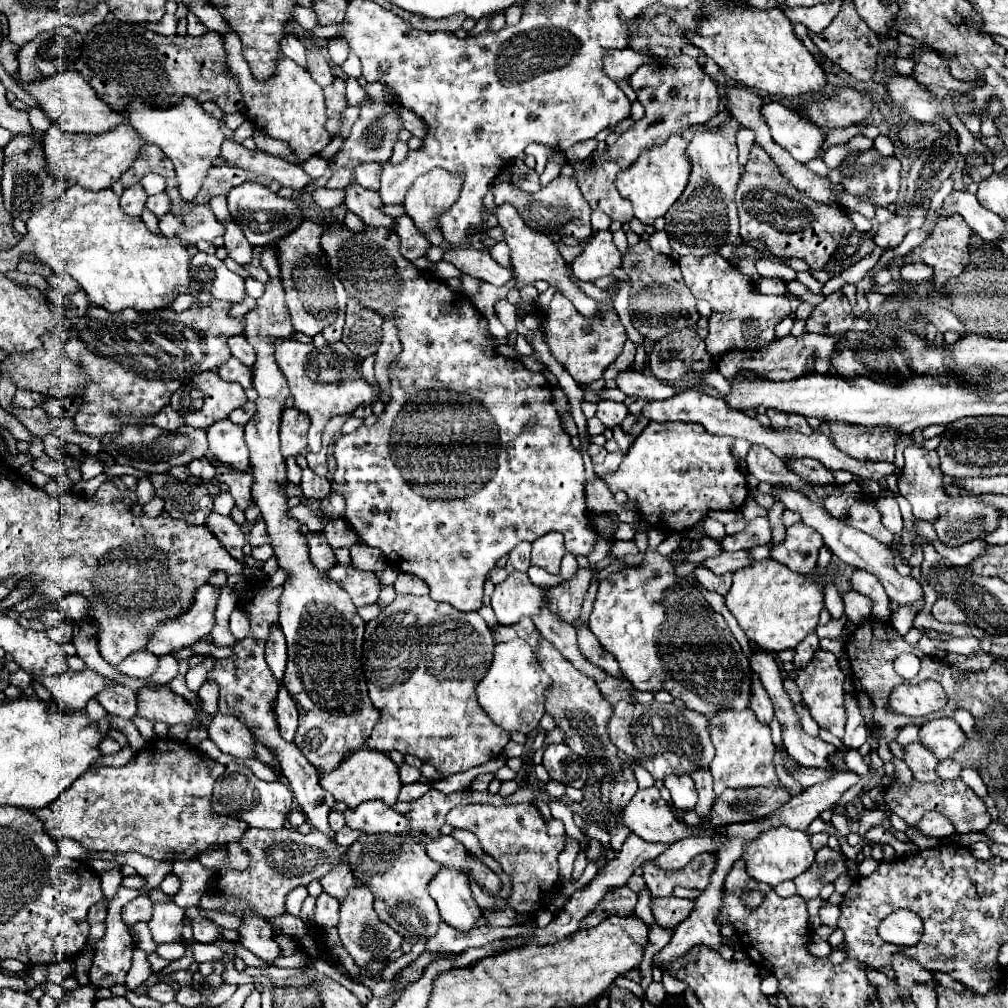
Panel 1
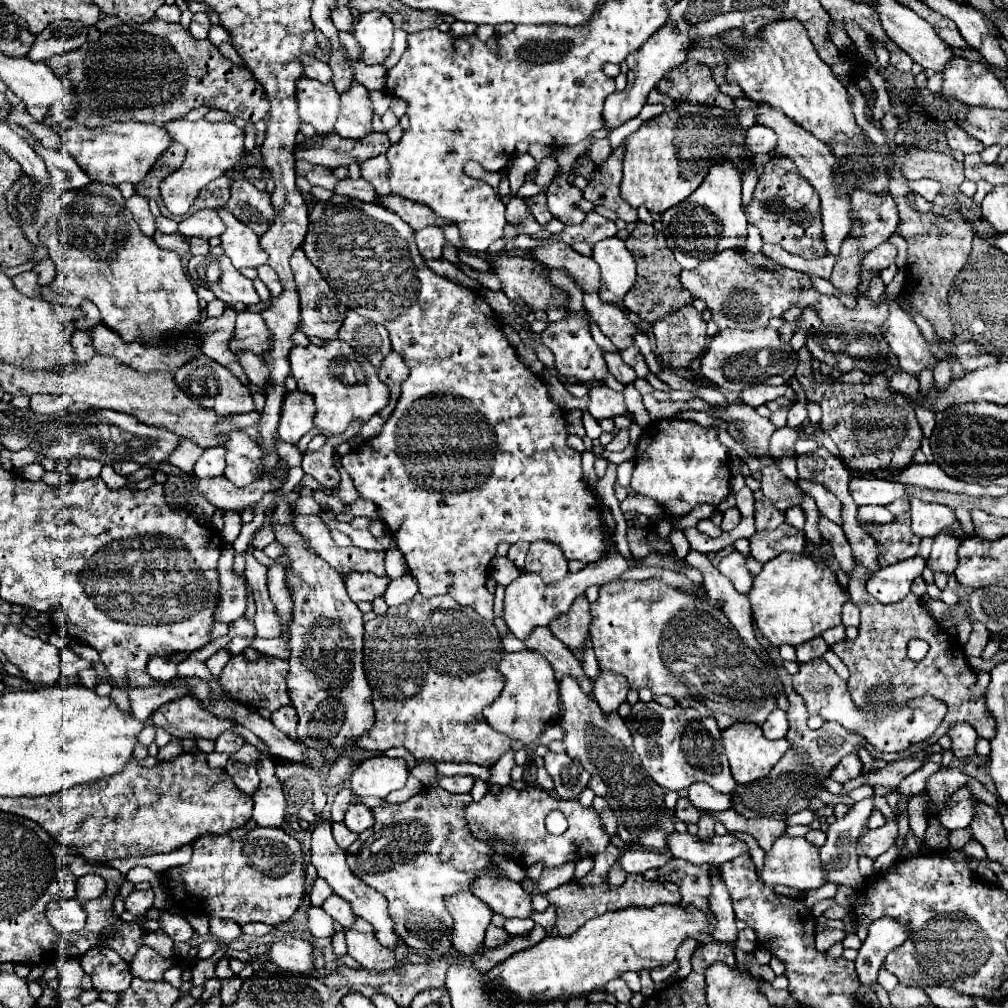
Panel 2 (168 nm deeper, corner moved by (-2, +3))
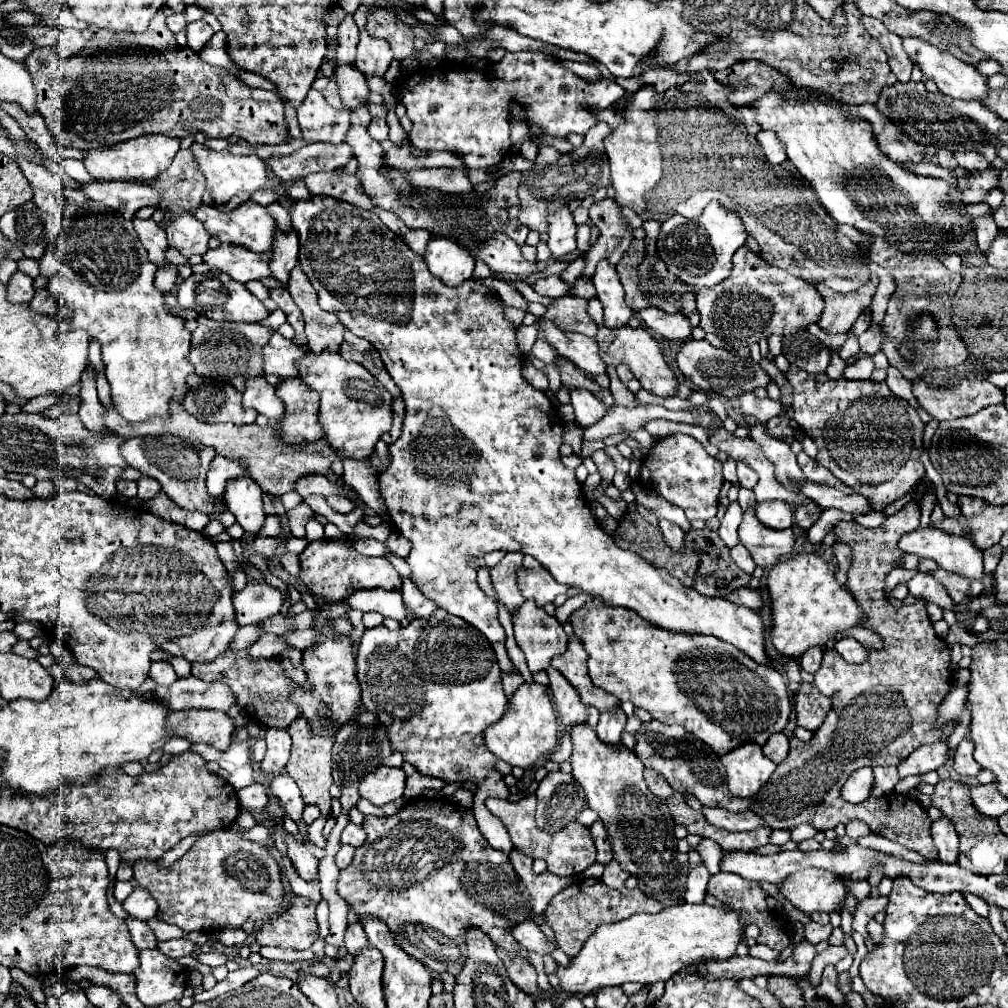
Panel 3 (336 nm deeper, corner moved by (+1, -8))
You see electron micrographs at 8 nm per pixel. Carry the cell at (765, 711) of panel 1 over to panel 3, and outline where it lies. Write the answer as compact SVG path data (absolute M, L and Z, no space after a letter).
M783 732L771 734L771 738L769 738L767 744L763 746L763 754L765 754L767 758L771 758L773 762L777 762L777 764L785 758L787 752L789 752L789 740L787 740L787 736L785 736Z

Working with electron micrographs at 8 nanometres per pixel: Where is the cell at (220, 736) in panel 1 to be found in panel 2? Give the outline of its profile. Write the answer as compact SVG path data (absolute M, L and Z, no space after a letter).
M266 755L260 757L258 763L258 777L260 785L252 793L254 801L254 821L262 827L282 827L288 823L288 811L286 811L286 797L280 781L274 775L274 761Z

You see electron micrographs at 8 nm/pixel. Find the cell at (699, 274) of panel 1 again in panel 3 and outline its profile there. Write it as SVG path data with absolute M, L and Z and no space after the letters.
M745 246L733 256L733 274L715 288L695 290L697 310L701 312L701 328L711 332L735 348L747 348L759 338L771 334L795 336L805 332L809 324L819 322L825 308L823 296L813 284L793 276L787 270L761 262L759 256Z

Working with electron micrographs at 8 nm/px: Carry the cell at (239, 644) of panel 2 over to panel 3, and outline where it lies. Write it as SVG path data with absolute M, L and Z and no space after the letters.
M261 634L259 640L255 640L249 648L249 660L261 660L261 658L275 658L285 650L285 640L277 634Z

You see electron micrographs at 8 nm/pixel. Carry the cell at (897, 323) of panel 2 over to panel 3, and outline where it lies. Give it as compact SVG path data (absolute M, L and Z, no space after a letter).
M921 380L913 384L913 394L919 406L937 420L955 420L991 404L1005 404L1005 392L989 380L961 380L961 384L947 388L935 388Z

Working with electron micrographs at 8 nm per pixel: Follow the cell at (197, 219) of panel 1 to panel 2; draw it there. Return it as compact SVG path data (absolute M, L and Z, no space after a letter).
M200 209L180 223L180 233L186 237L210 239L210 237L218 237L222 231L224 231L224 223L222 219L218 219L218 213L214 209Z

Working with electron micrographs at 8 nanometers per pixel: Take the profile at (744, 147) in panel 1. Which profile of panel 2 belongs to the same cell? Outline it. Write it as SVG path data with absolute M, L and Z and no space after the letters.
M754 125L748 129L748 145L750 151L756 153L768 153L772 149L776 149L776 133L764 125Z

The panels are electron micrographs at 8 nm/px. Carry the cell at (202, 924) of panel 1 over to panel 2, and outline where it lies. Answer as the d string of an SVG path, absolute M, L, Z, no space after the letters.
M210 919L210 933L218 941L230 943L242 933L242 927L238 923L232 923L230 919Z

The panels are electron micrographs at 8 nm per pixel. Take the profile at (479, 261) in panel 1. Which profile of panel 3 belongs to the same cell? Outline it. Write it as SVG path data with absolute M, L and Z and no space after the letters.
M579 296L555 298L547 306L547 312L543 314L543 318L553 322L561 330L581 332L585 336L595 336L597 332L597 324L587 314L587 300Z

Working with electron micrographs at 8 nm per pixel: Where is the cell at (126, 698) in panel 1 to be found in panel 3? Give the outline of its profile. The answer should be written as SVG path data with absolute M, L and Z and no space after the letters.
M193 676L179 678L171 686L159 686L147 696L157 698L169 710L213 708L227 712L235 704L231 690L223 682L201 682Z

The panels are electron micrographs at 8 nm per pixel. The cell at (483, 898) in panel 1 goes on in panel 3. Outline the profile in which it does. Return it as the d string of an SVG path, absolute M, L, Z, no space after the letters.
M581 878L553 896L553 900L545 910L545 918L553 928L555 940L559 942L561 950L567 956L575 956L581 950L583 942L595 932L597 926L619 922L641 912L661 912L663 908L665 906L659 900L643 894L639 888L629 890L623 886L619 890L611 890L601 882L601 878Z

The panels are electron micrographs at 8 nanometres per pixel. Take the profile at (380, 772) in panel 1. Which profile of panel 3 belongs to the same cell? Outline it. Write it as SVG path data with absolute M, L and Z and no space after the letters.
M377 766L359 784L359 796L375 806L383 806L403 796L405 772L401 768Z

